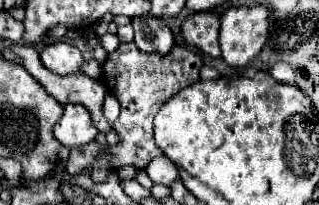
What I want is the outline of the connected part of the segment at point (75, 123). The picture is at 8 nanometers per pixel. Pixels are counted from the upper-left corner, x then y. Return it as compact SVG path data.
M65 105L63 117L55 123L55 137L69 149L95 141L97 133L99 131L91 123L91 115L81 105Z

